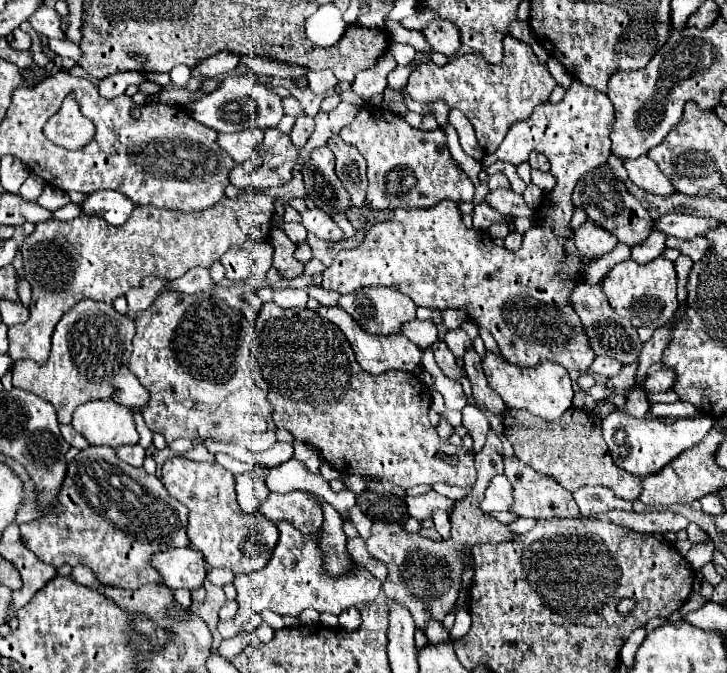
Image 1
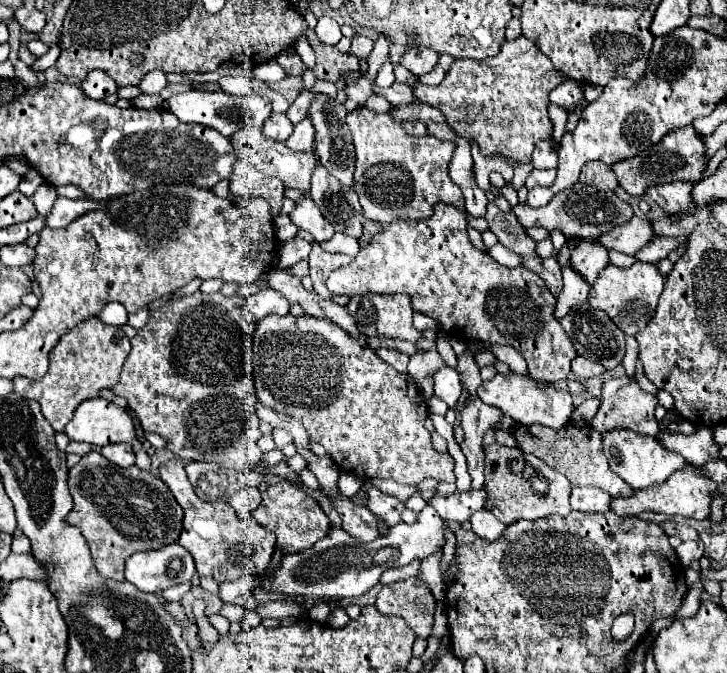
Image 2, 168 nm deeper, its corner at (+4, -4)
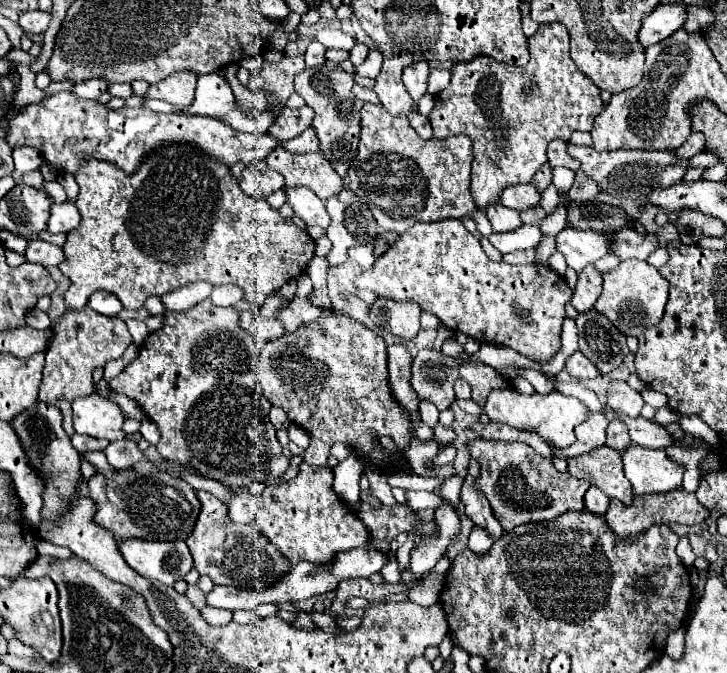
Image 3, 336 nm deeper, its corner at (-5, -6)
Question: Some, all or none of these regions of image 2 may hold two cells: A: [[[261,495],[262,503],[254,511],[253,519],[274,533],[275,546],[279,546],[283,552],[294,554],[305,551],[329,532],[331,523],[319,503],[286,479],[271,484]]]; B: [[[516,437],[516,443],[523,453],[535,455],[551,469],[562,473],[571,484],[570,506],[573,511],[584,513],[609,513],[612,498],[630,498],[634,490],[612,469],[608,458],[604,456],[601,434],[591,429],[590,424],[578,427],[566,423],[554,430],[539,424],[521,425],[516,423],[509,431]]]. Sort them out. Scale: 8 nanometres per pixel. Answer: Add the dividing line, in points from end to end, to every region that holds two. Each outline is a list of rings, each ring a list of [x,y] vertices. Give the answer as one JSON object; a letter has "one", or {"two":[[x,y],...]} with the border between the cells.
{"A":"one","B":{"two":[[571,488],[573,486],[595,486],[605,490],[613,497]]}}

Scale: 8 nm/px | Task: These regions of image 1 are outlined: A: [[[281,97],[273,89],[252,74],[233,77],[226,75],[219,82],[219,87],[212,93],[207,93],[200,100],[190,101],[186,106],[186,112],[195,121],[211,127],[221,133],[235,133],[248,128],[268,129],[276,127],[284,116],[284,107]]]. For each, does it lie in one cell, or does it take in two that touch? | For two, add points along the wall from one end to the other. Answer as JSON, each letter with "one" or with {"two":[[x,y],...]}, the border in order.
{"A":"one"}

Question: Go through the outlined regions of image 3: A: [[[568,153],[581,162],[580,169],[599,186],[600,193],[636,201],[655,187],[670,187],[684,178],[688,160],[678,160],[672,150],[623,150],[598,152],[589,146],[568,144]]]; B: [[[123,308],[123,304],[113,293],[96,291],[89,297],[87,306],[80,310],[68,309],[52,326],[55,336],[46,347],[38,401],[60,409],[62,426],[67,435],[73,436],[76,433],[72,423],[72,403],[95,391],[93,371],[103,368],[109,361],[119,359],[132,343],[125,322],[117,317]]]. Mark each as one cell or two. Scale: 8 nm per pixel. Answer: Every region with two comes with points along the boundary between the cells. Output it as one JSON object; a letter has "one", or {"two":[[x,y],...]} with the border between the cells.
{"A":"one","B":{"two":[[87,306],[107,316],[116,316]]}}

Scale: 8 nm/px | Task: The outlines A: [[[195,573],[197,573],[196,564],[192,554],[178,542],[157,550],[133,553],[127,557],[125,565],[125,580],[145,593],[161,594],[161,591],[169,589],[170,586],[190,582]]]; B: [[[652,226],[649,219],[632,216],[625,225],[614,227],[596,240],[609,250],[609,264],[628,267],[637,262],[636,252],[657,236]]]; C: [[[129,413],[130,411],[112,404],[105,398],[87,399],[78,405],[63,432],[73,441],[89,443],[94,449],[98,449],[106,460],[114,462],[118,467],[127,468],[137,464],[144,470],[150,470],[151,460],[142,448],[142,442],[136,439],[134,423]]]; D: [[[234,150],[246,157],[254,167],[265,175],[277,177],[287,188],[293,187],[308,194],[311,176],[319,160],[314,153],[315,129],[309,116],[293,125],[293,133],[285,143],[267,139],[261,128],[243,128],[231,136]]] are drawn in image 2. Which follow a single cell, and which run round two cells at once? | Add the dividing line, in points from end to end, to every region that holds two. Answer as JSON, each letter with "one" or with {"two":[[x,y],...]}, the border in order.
{"A":"one","B":{"two":[[609,250],[615,249],[634,256]]},"C":{"two":[[98,449],[106,444],[126,442],[132,447],[135,463]]},"D":{"two":[[284,144],[294,150],[313,151]]}}

